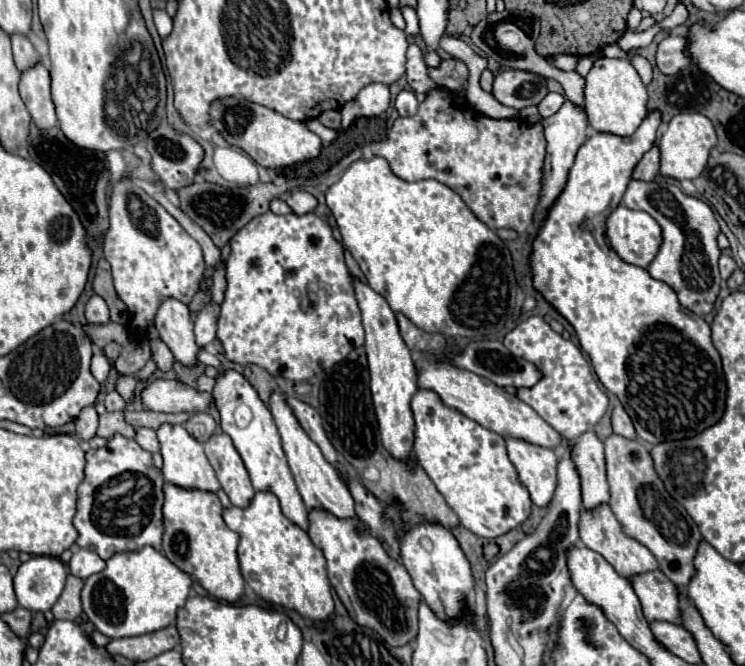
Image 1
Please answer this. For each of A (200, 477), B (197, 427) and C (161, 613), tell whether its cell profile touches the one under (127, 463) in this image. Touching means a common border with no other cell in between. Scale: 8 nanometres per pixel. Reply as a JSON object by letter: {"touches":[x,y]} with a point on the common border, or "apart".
{"A":{"touches":[162,475]},"B":"apart","C":{"touches":[134,550]}}

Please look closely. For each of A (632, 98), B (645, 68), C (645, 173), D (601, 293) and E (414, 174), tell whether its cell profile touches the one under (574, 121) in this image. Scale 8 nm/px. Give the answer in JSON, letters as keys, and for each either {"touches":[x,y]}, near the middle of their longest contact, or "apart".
{"A":{"touches":[587,117]},"B":"apart","C":"apart","D":{"touches":[565,179]},"E":{"touches":[542,170]}}

